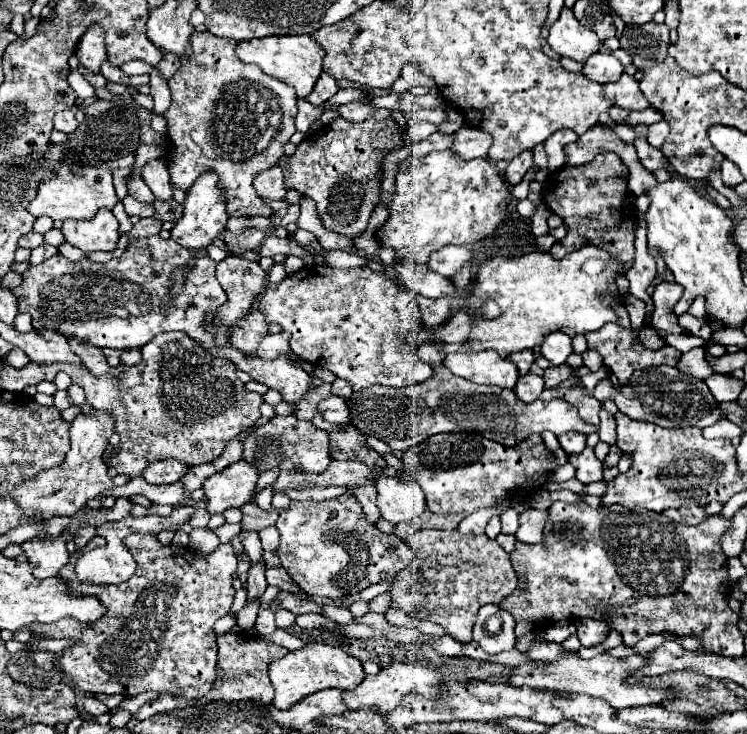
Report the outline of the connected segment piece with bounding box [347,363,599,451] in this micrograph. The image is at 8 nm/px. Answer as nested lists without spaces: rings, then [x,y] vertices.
[[[443,363],[435,365],[433,375],[419,385],[403,389],[383,389],[383,387],[359,389],[347,397],[347,405],[351,411],[351,423],[363,435],[381,439],[395,451],[403,451],[411,445],[421,443],[425,437],[443,431],[471,431],[487,439],[495,439],[497,443],[507,447],[523,441],[531,433],[543,433],[543,431],[551,431],[555,435],[567,431],[579,431],[585,435],[599,433],[597,425],[585,423],[579,417],[577,407],[573,407],[563,399],[553,399],[547,403],[537,399],[533,403],[523,403],[515,397],[511,389],[503,391],[499,387],[475,385],[447,371]]]

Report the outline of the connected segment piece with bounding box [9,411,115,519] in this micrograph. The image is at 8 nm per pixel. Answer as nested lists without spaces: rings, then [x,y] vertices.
[[[97,411],[91,417],[79,415],[71,423],[71,449],[65,455],[65,461],[59,467],[41,471],[33,479],[21,481],[9,497],[17,503],[23,515],[51,519],[51,517],[71,517],[75,515],[89,499],[103,495],[105,491],[113,489],[113,481],[107,473],[107,465],[103,461],[103,447],[107,447],[107,439],[113,433],[113,419],[103,411]]]

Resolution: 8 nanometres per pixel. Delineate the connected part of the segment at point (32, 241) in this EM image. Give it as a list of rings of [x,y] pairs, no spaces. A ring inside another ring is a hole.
[[[31,231],[31,233],[23,235],[23,239],[19,239],[19,247],[27,247],[27,249],[35,249],[41,243],[43,243],[43,235],[35,233],[35,231]]]

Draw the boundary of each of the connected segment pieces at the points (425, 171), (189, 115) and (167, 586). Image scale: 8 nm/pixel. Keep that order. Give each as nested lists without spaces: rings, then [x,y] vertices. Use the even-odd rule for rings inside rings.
[[[435,151],[423,159],[421,167],[413,167],[413,163],[407,159],[399,163],[397,179],[395,179],[395,193],[391,201],[387,203],[389,209],[389,219],[379,227],[375,233],[379,243],[405,243],[407,251],[407,261],[417,261],[417,263],[427,263],[431,251],[445,247],[445,245],[469,245],[477,243],[479,239],[491,235],[495,227],[503,219],[503,211],[499,209],[501,201],[509,197],[509,187],[503,181],[503,175],[499,173],[497,165],[491,163],[489,159],[471,159],[471,161],[459,161],[451,155],[451,151]]]
[[[193,33],[191,47],[193,47],[193,59],[197,67],[191,67],[187,73],[187,89],[179,95],[179,71],[169,81],[171,89],[171,105],[163,113],[169,129],[169,141],[173,143],[173,161],[169,163],[171,181],[175,187],[181,187],[183,191],[191,187],[191,181],[195,181],[203,171],[213,169],[219,173],[219,187],[223,189],[223,195],[227,199],[227,213],[233,217],[245,217],[245,215],[265,215],[269,217],[273,211],[255,195],[255,189],[251,187],[251,179],[259,171],[265,171],[267,167],[273,167],[279,157],[283,155],[283,145],[289,141],[289,137],[297,131],[295,129],[295,117],[297,117],[297,95],[295,89],[275,77],[265,75],[255,65],[243,63],[235,55],[237,41],[223,39],[217,35],[205,33]]]
[[[139,535],[139,541],[129,549],[133,551],[133,559],[137,559],[137,573],[127,581],[127,583],[119,583],[119,585],[83,585],[79,583],[77,579],[73,579],[73,567],[75,567],[75,561],[77,557],[83,553],[83,551],[75,551],[71,557],[69,557],[69,563],[59,571],[59,577],[61,579],[67,579],[67,583],[71,583],[71,591],[75,591],[77,595],[97,595],[101,603],[105,603],[107,607],[107,613],[103,615],[103,619],[99,619],[99,623],[91,623],[91,625],[81,625],[81,623],[73,623],[73,619],[61,619],[53,625],[47,625],[47,627],[31,627],[33,633],[43,633],[51,639],[55,637],[67,637],[67,639],[73,639],[75,645],[67,651],[61,653],[61,659],[59,659],[59,669],[71,677],[73,685],[79,687],[81,691],[87,691],[87,693],[105,693],[105,695],[137,695],[137,693],[143,693],[143,691],[155,691],[155,693],[169,693],[173,697],[183,697],[185,701],[193,701],[193,699],[201,699],[203,695],[209,693],[211,689],[211,683],[215,681],[215,661],[217,661],[217,643],[215,643],[215,633],[213,633],[213,625],[219,617],[227,615],[229,609],[231,609],[231,603],[233,603],[233,595],[235,595],[235,589],[233,589],[233,573],[237,569],[237,557],[235,557],[235,551],[231,545],[219,545],[211,555],[207,557],[197,557],[193,553],[189,553],[185,547],[175,547],[175,545],[161,545],[157,543],[155,535]]]

